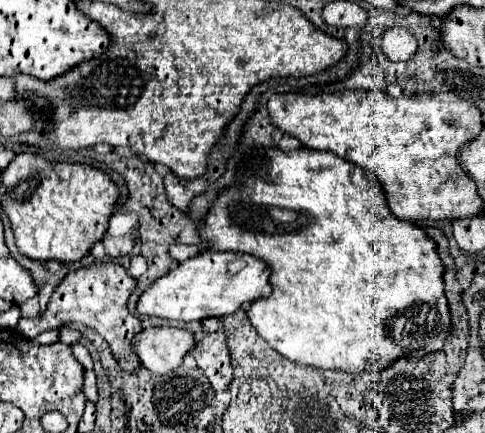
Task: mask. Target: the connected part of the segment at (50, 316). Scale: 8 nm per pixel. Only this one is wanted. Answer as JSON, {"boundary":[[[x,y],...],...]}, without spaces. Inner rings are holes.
{"boundary":[[[92,264],[68,272],[64,280],[54,290],[46,312],[38,318],[20,318],[16,330],[22,336],[34,338],[40,332],[60,328],[64,324],[84,324],[88,328],[98,330],[98,334],[110,344],[110,350],[122,370],[134,372],[140,366],[138,354],[132,350],[132,338],[142,330],[142,322],[128,312],[128,298],[136,288],[136,280],[126,272],[120,264]]]}

